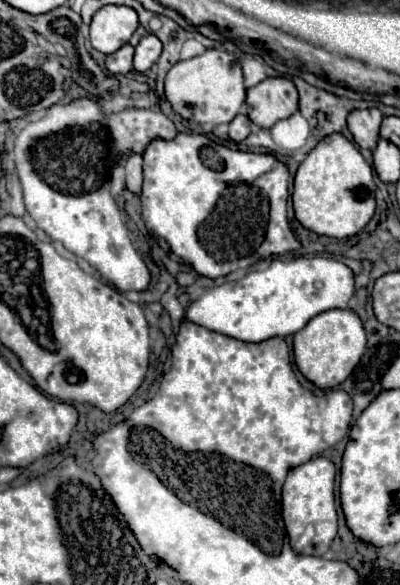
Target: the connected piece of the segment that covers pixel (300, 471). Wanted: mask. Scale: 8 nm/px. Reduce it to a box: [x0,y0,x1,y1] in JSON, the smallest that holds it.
[282,457,338,557]

